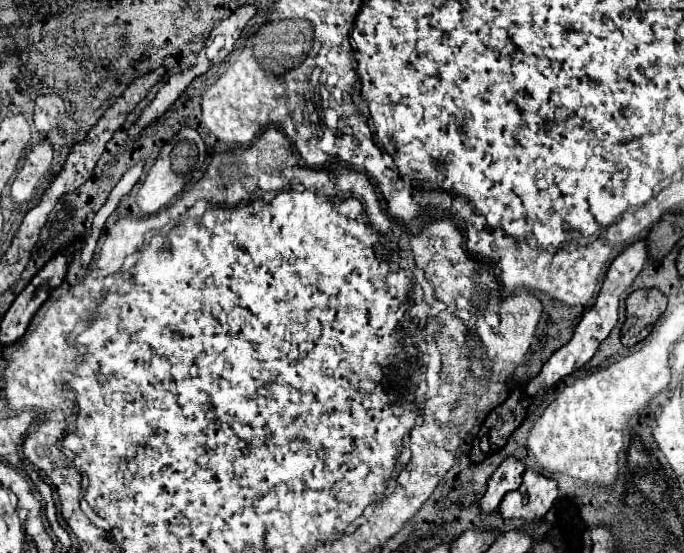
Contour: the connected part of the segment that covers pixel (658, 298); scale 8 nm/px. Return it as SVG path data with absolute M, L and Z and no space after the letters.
M635 290L627 298L627 318L621 328L621 342L635 346L653 330L657 318L665 312L667 296L659 290Z

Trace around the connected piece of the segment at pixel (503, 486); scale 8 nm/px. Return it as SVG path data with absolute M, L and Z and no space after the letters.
M515 458L503 460L503 464L489 478L489 488L479 502L479 510L483 514L493 514L499 508L499 502L503 500L503 496L509 490L515 490L517 486L521 486L523 472L525 472L525 466L519 460Z

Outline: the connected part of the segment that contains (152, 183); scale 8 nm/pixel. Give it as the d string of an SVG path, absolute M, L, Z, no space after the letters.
M165 144L159 158L151 166L149 174L139 186L137 192L137 206L141 214L157 214L161 208L169 206L171 200L185 190L191 178L183 174L175 174L171 170L171 144Z

